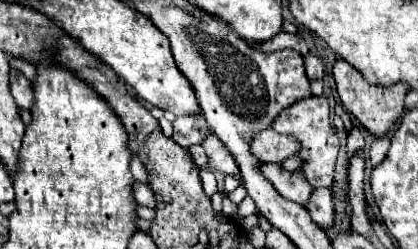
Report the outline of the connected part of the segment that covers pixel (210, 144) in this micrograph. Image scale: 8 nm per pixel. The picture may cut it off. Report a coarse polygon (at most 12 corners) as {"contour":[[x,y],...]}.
{"contour":[[214,134],[201,144],[213,169],[237,175],[235,159]]}

